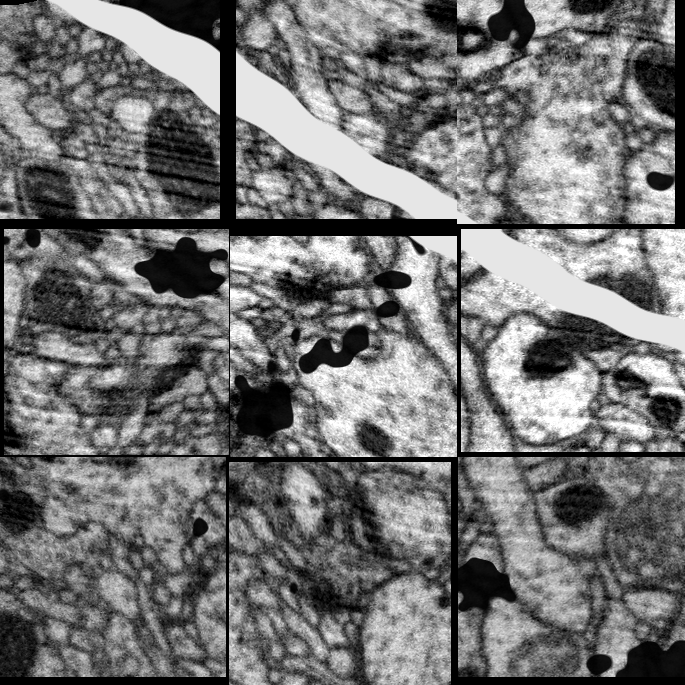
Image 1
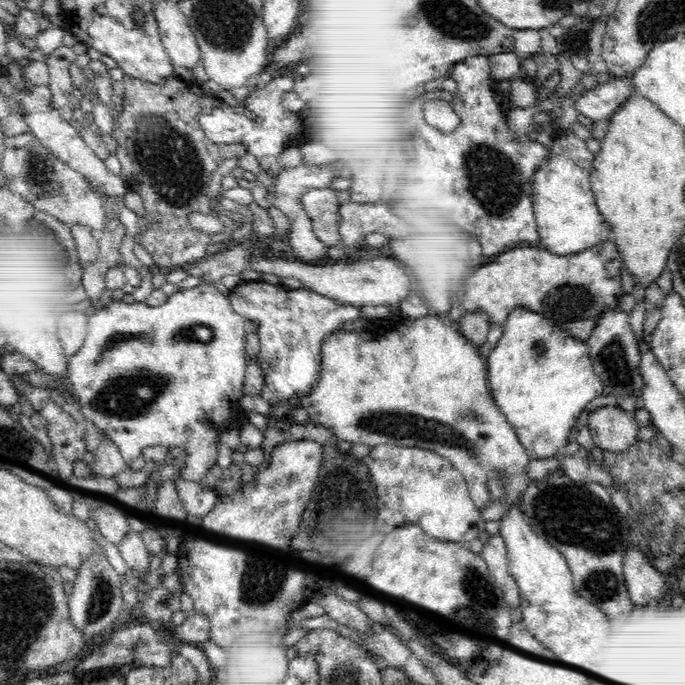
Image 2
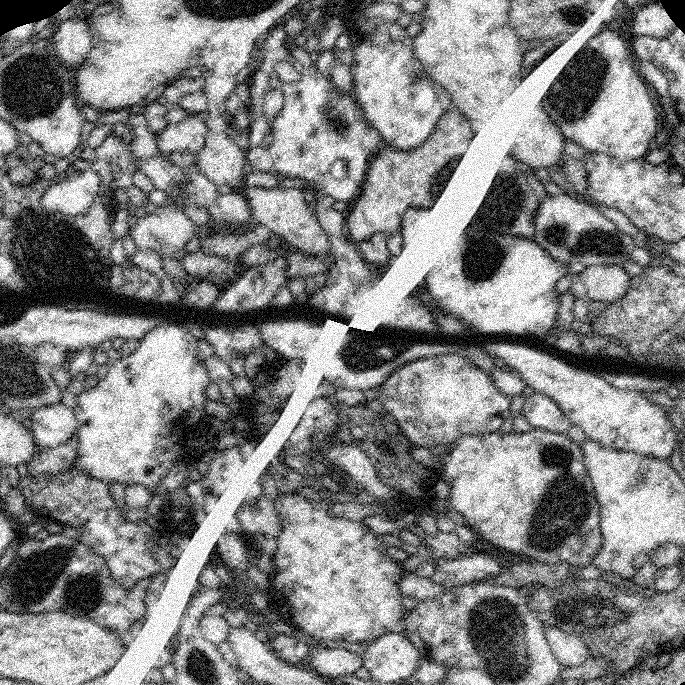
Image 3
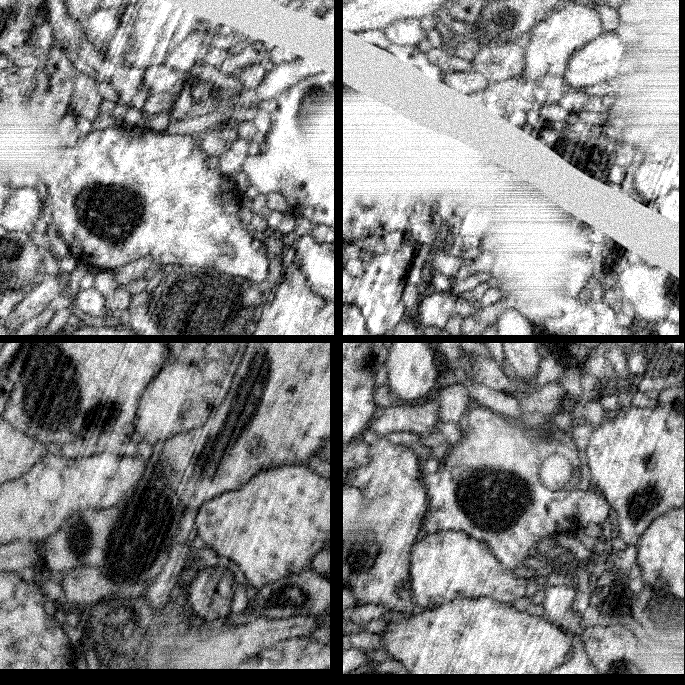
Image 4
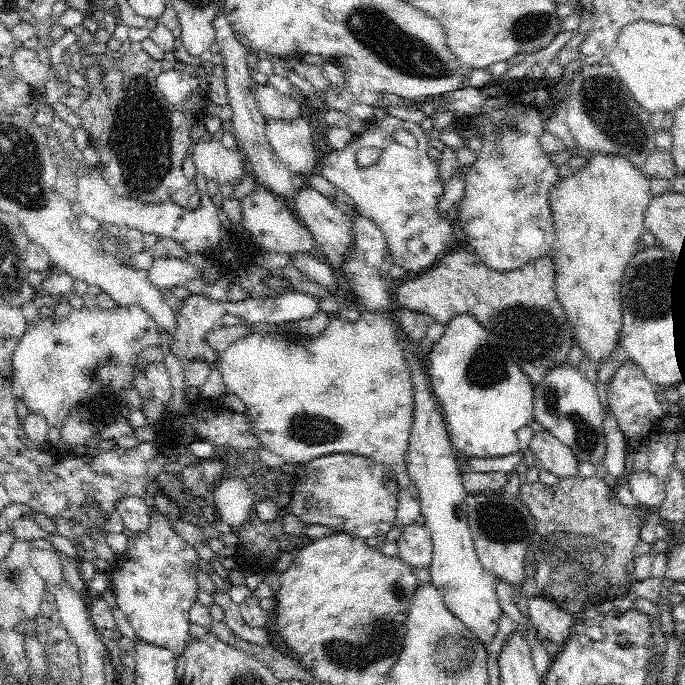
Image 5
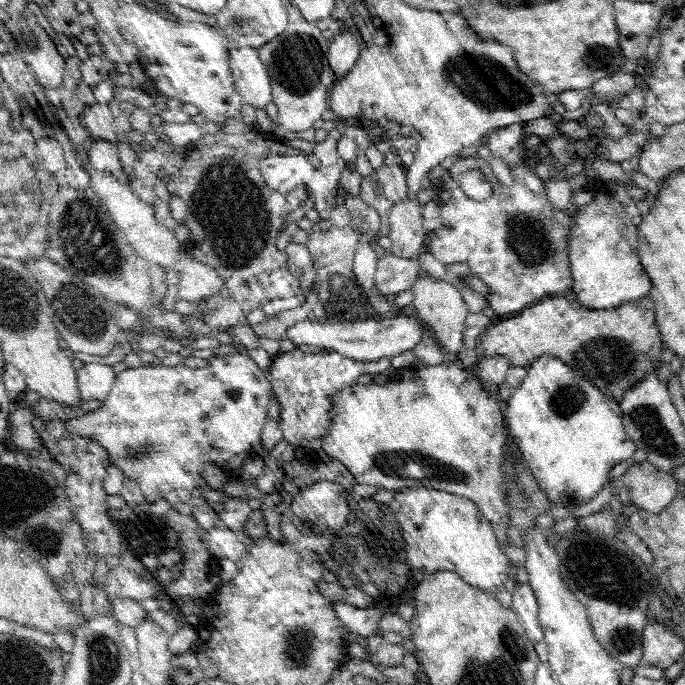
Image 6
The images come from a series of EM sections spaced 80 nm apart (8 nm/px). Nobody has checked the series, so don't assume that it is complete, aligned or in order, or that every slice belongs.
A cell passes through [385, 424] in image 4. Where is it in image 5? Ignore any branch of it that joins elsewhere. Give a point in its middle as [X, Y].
[329, 226]

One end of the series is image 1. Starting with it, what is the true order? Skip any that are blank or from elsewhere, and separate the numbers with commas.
1, 5, 3, 6, 2, 4

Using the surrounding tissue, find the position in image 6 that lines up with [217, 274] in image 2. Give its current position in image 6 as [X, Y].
[260, 340]

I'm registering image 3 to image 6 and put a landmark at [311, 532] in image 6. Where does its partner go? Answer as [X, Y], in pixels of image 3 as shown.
[315, 459]

